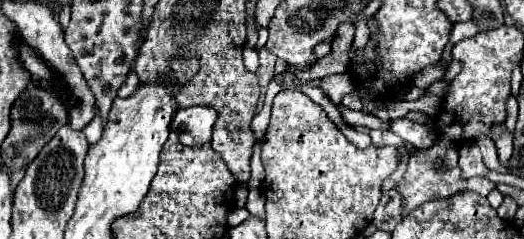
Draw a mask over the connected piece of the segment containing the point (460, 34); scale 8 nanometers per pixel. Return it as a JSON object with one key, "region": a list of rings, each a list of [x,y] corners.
{"region":[[[469,20],[469,22],[465,22],[465,24],[455,24],[453,26],[453,32],[451,32],[451,42],[453,44],[457,44],[459,40],[463,40],[463,38],[469,38],[469,36],[475,36],[479,32],[479,28],[475,28],[475,20]]]}

